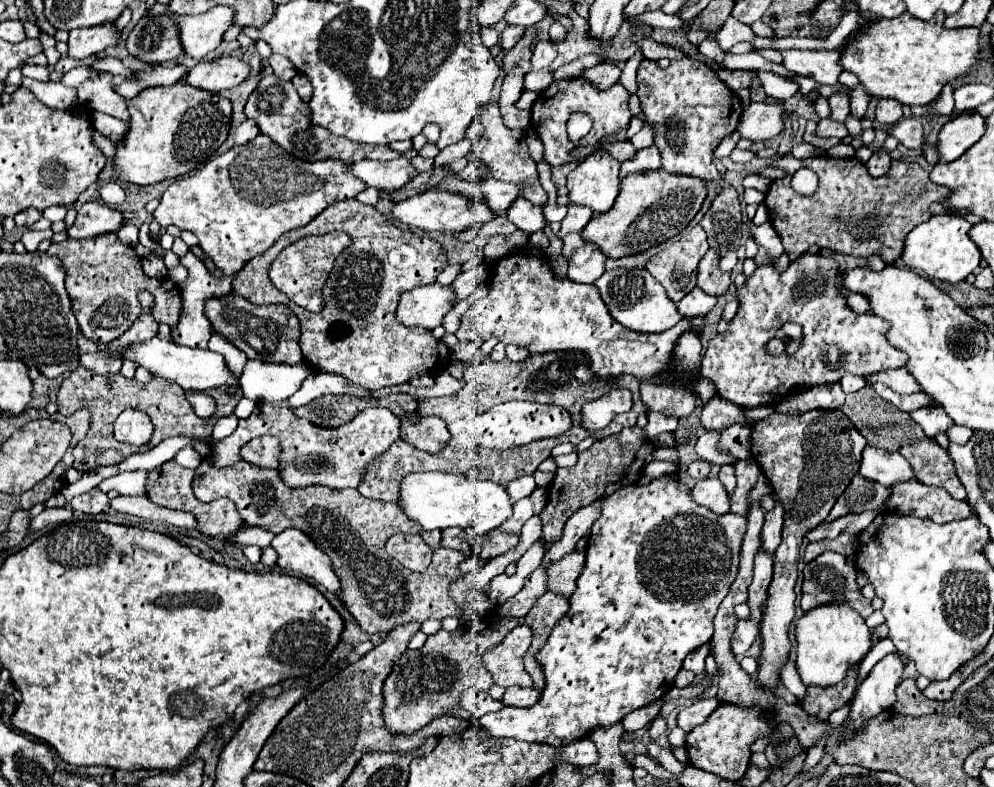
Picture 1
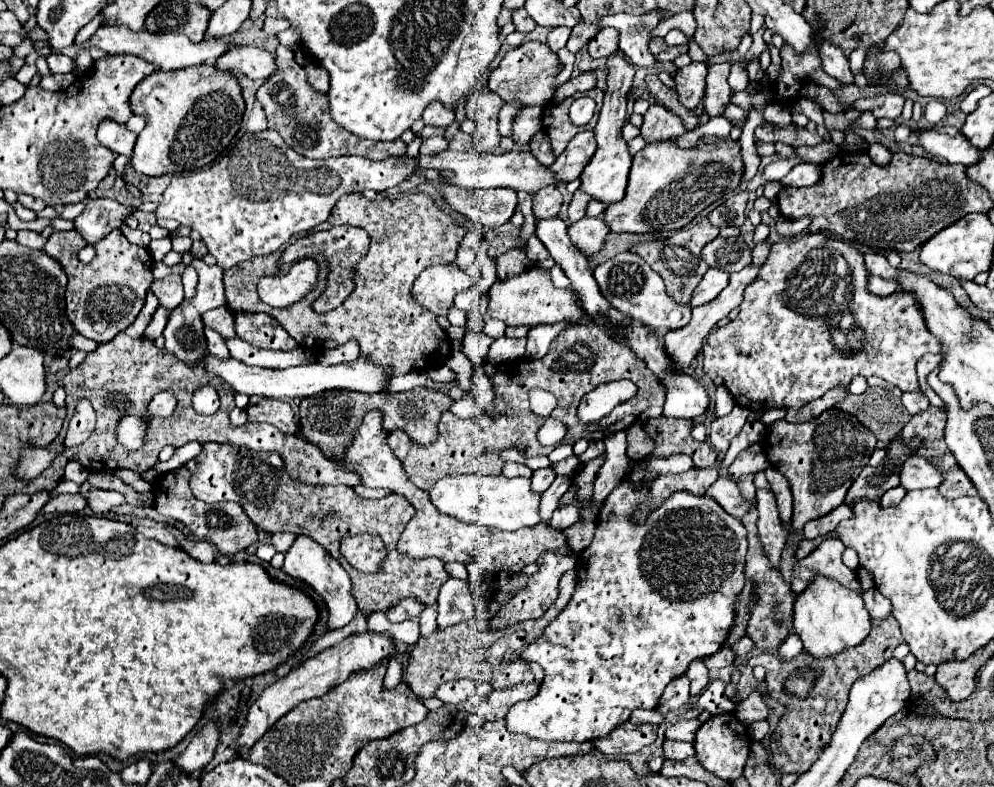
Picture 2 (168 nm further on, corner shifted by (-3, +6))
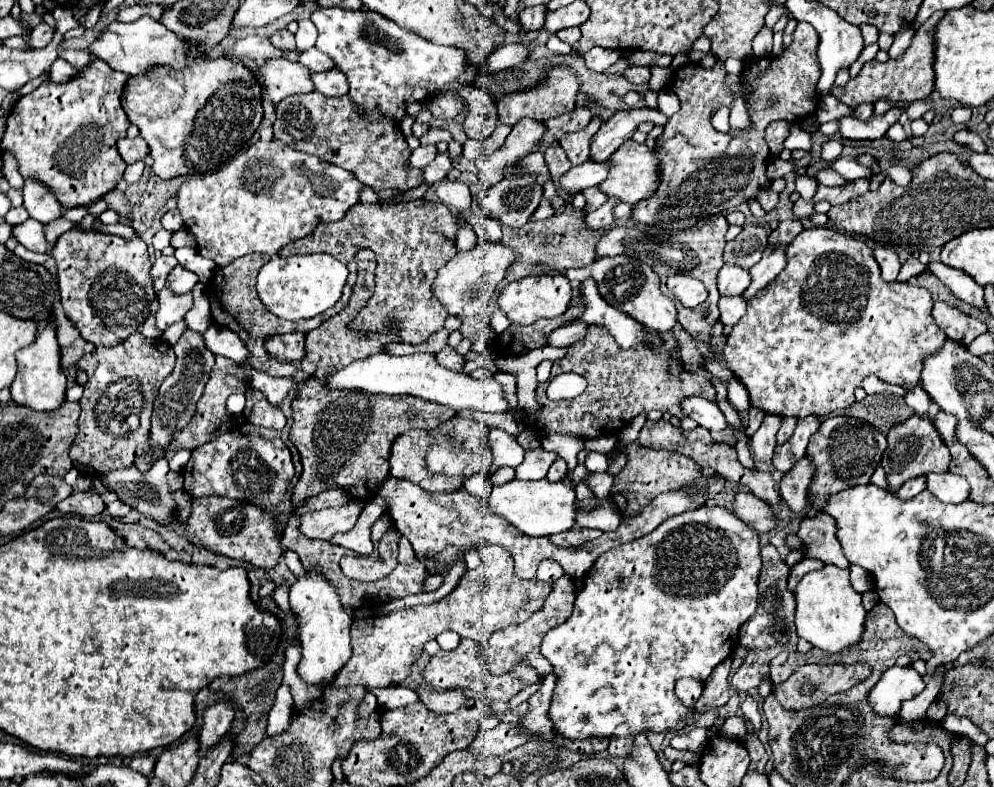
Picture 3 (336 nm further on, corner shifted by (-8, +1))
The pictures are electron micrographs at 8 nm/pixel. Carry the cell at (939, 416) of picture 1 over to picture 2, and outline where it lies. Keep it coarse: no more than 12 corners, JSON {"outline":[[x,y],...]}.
{"outline":[[918,389],[902,395],[912,415],[928,409],[928,397]]}

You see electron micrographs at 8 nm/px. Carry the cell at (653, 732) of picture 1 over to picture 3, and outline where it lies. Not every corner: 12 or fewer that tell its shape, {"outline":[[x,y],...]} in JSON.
{"outline":[[693,678],[675,684],[677,698],[687,708],[699,700],[703,684]]}

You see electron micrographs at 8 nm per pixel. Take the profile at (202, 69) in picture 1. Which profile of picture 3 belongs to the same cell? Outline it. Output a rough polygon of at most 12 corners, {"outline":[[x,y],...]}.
{"outline":[[285,58],[259,66],[269,98],[277,104],[313,92],[311,72]]}

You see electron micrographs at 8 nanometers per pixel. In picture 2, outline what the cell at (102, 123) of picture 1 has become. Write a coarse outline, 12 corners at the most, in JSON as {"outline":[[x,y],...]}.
{"outline":[[100,123],[98,139],[112,151],[130,157],[136,133],[126,125]]}

